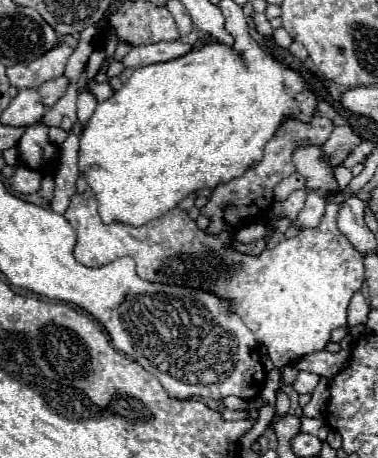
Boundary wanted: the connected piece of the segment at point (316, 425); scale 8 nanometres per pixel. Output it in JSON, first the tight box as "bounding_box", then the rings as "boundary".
{"bounding_box":[301,416,329,441],"boundary":[[[302,416],[301,433],[311,433],[311,435],[319,437],[321,441],[325,441],[325,437],[329,435],[329,425],[323,419]]]}

